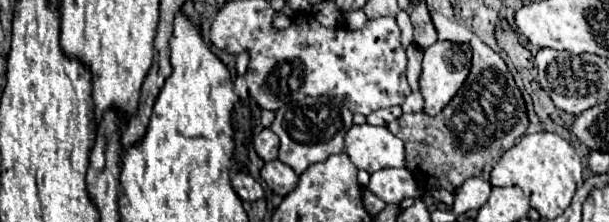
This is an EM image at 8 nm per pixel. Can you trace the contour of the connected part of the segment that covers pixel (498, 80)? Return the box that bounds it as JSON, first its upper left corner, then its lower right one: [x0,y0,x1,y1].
[389,37,529,193]

